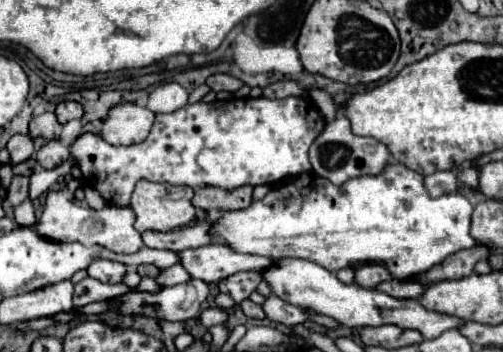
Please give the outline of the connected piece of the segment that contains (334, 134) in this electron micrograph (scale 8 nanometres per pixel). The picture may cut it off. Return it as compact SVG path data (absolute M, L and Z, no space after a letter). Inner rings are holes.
M337 117L335 121L327 123L323 133L315 139L315 143L309 149L309 159L313 173L319 177L325 177L329 181L349 181L353 177L361 175L379 175L389 165L391 153L389 149L371 139L371 137L359 137L351 131L351 123L347 117Z

